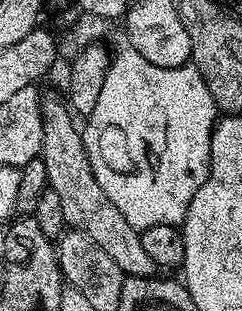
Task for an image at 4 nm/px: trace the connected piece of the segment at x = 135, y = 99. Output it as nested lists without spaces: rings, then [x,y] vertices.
[[[122,44],[118,51],[116,49],[113,51],[110,67],[104,76],[104,88],[100,88],[100,100],[96,100],[96,108],[92,108],[92,112],[85,119],[86,126],[84,125],[82,143],[86,146],[88,160],[92,164],[92,172],[96,176],[96,180],[100,180],[100,188],[104,188],[108,200],[112,200],[112,204],[116,204],[116,208],[120,208],[124,220],[128,220],[128,224],[132,224],[132,228],[141,232],[148,228],[156,228],[156,224],[172,224],[181,227],[188,212],[188,204],[192,204],[192,196],[196,196],[200,184],[204,184],[210,171],[212,132],[214,123],[218,121],[219,117],[220,111],[212,100],[212,92],[208,92],[208,84],[204,84],[204,76],[192,64],[178,68],[156,67],[148,60],[144,60],[144,57],[134,51],[129,44]]]

